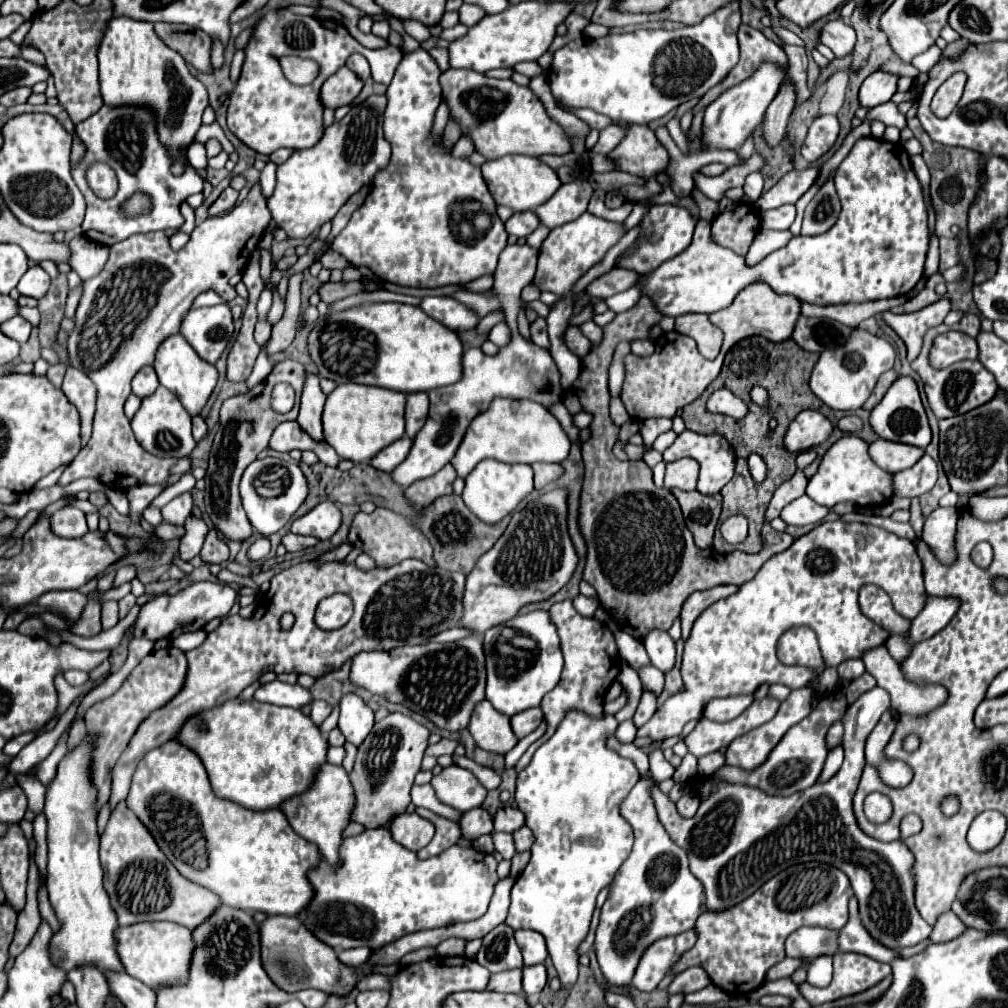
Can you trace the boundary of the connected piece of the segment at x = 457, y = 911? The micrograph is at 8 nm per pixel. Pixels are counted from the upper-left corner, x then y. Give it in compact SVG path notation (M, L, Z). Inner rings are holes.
M387 828L363 830L357 836L345 838L339 848L339 858L341 866L327 864L327 860L323 860L313 870L309 870L307 878L315 888L315 894L311 898L311 904L307 904L307 908L297 914L297 920L301 920L301 924L309 928L309 932L313 932L313 936L339 950L349 950L357 946L367 946L375 950L391 944L393 940L399 940L401 936L407 936L409 932L441 928L457 920L477 920L487 912L493 888L499 880L495 872L497 862L491 854L479 852L475 848L461 848L455 844L439 856L419 860L415 852L397 844Z

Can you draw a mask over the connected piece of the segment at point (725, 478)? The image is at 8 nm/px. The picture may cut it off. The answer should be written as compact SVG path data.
M685 430L683 434L677 436L677 440L663 452L663 460L677 460L677 458L693 458L699 462L699 482L697 482L697 490L701 494L717 494L721 492L721 488L733 478L733 470L735 470L735 452L731 448L731 444L725 440L725 436L721 434L697 434L691 430Z

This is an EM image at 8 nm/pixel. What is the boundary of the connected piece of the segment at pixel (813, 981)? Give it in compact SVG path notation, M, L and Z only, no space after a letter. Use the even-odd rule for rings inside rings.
M819 956L813 960L813 964L809 966L807 972L807 984L817 986L817 988L825 988L833 978L833 964L831 964L831 956Z

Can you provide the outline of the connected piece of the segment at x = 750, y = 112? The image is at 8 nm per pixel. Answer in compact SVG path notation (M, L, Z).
M765 60L759 64L757 72L749 76L749 80L725 90L715 102L711 102L705 110L705 120L703 120L703 142L707 150L713 148L737 150L747 140L747 136L761 124L765 116L765 108L771 104L773 96L777 94L783 78L785 78L785 68L781 64L773 64Z

